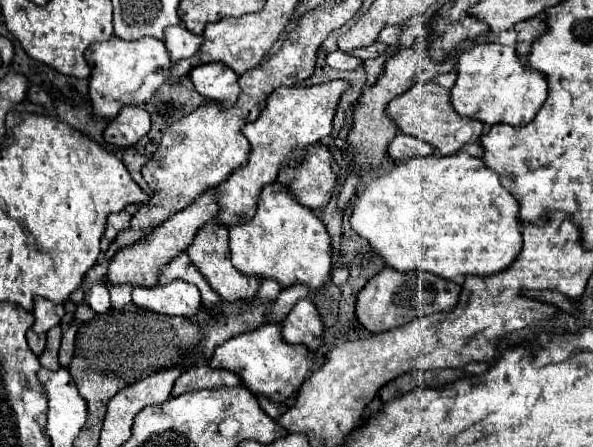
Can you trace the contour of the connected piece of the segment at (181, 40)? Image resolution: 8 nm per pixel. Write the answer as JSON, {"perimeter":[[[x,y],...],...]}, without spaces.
{"perimeter":[[[178,24],[178,26],[170,26],[164,30],[164,44],[170,52],[172,62],[178,62],[198,52],[202,44],[202,36],[196,36],[190,30],[186,30],[186,26]]]}

